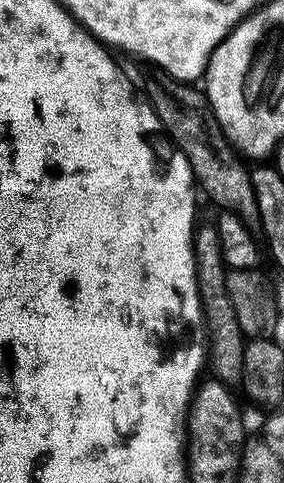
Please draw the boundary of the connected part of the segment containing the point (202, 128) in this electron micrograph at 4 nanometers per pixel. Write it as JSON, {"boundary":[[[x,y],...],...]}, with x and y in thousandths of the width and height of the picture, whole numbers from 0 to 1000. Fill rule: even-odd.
{"boundary":[[[602,161],[567,168],[567,174],[535,182],[532,219],[563,246],[563,263],[658,327],[662,342],[676,346],[676,371],[697,383],[701,395],[715,404],[722,398],[764,422],[764,433],[824,439],[863,460],[898,458],[908,449],[908,427],[894,410],[887,362],[870,346],[859,350],[859,340],[845,333],[856,329],[789,284],[775,255],[761,251],[761,238],[732,217],[729,197],[662,170]]]}

